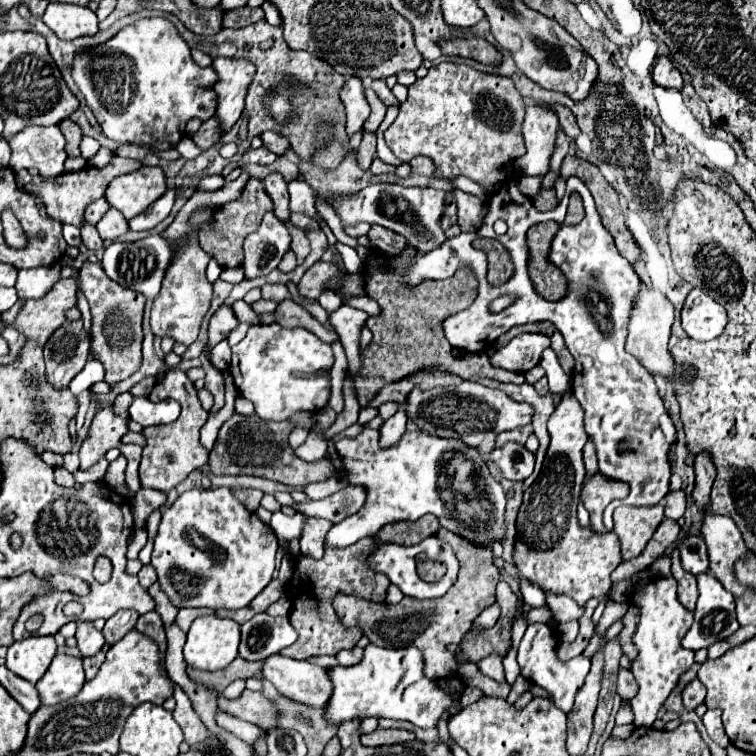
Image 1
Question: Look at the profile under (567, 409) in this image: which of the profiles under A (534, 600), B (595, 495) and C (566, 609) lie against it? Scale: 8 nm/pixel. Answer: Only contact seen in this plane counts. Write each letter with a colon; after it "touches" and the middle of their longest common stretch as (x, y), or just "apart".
A: touches (534, 584)
B: touches (596, 531)
C: touches (568, 596)

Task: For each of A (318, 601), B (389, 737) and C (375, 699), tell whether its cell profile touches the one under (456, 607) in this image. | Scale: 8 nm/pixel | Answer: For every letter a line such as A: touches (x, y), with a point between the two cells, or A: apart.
A: touches (359, 597)
B: apart
C: touches (423, 659)

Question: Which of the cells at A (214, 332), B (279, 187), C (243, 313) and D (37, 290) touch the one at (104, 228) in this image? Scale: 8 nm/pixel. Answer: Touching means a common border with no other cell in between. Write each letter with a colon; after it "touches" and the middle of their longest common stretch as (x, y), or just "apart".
A: apart
B: apart
C: apart
D: apart

